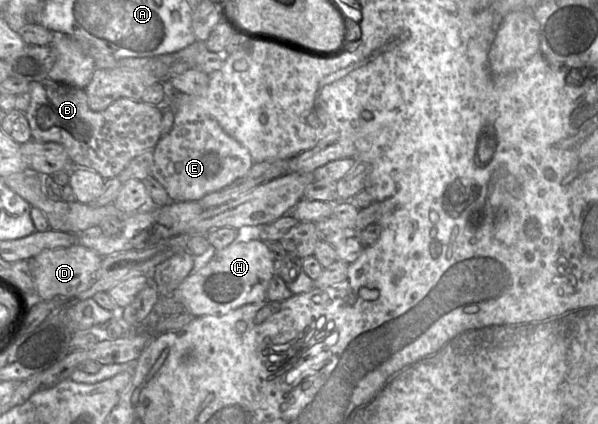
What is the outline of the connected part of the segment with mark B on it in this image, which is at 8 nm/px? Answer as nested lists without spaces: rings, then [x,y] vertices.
[[[50,78],[29,82],[30,103],[24,112],[30,126],[32,139],[36,142],[61,144],[75,167],[86,167],[99,173],[105,180],[118,177],[131,160],[147,150],[153,150],[161,139],[163,110],[160,106],[129,98],[120,98],[105,110],[95,112],[88,105],[84,89],[56,82]]]

